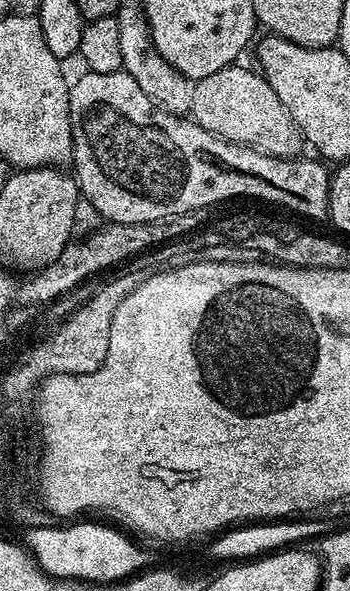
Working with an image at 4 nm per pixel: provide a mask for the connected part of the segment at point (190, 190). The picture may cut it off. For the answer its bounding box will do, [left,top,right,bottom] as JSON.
[69,71,331,224]

